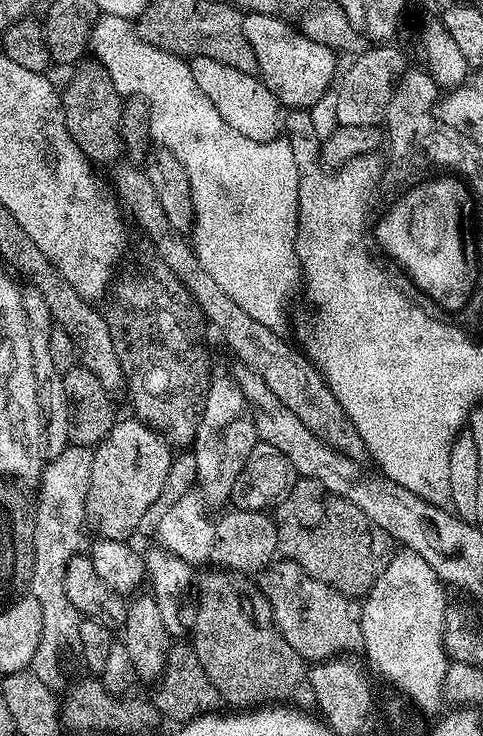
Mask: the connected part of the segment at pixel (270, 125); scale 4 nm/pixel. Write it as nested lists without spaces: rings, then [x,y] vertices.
[[[194,56],[191,57],[190,63],[194,82],[198,82],[202,94],[206,94],[210,102],[214,102],[214,110],[222,114],[222,122],[226,122],[230,130],[238,130],[238,134],[242,134],[242,138],[250,138],[250,142],[270,142],[281,135],[282,105],[274,98],[274,94],[270,94],[270,90],[260,80],[259,75],[234,70],[234,66],[226,66],[226,62],[214,62],[214,58],[204,58],[202,62],[201,56]]]

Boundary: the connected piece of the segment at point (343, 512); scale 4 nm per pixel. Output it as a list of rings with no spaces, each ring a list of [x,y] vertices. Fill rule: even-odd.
[[[303,478],[297,479],[294,490],[290,490],[287,498],[281,504],[276,505],[274,519],[276,522],[276,533],[278,534],[279,555],[285,560],[293,560],[295,564],[302,566],[302,570],[306,570],[306,574],[318,578],[318,582],[326,582],[326,586],[334,586],[334,590],[338,590],[343,596],[349,598],[363,598],[367,596],[369,590],[374,586],[374,582],[378,582],[378,578],[384,573],[386,566],[390,566],[390,562],[392,561],[394,551],[392,537],[385,534],[378,526],[374,526],[370,522],[370,518],[366,518],[366,514],[362,514],[362,510],[358,510],[358,506],[354,506],[350,502],[346,502],[346,498],[342,498],[338,494],[326,490],[326,486],[322,486],[322,482],[314,482],[313,480],[305,480]]]

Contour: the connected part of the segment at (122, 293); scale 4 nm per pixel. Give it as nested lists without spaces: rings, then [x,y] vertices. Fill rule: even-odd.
[[[155,267],[149,272],[128,272],[115,281],[114,354],[122,366],[135,419],[151,425],[169,445],[184,450],[195,441],[194,410],[203,405],[210,383],[208,352],[200,341],[206,321],[190,290],[169,268]]]

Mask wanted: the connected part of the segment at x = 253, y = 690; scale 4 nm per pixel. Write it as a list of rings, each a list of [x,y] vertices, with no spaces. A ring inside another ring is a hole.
[[[212,570],[216,572],[199,573],[194,588],[200,597],[196,600],[196,617],[190,620],[190,643],[198,662],[202,662],[202,670],[206,670],[206,678],[218,690],[218,694],[229,705],[240,710],[247,710],[253,706],[268,706],[273,702],[283,702],[289,706],[295,706],[301,710],[313,707],[314,699],[312,687],[308,681],[309,661],[303,660],[282,638],[282,634],[276,629],[276,623],[272,620],[272,611],[268,605],[268,599],[261,596],[260,589],[252,584],[247,575],[227,570]]]

